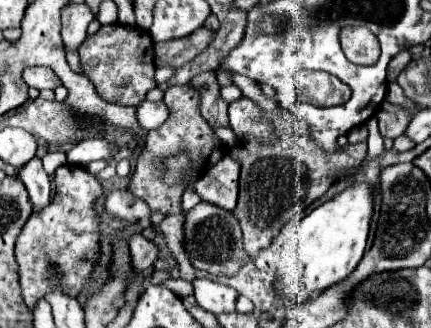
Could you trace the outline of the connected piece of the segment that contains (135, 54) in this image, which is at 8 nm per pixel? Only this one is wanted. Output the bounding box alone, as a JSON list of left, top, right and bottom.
[80,23,156,105]

